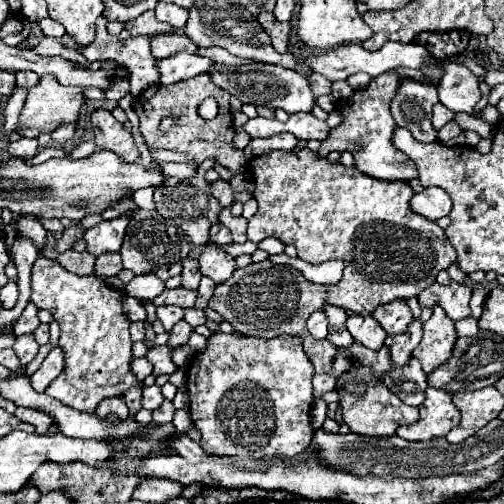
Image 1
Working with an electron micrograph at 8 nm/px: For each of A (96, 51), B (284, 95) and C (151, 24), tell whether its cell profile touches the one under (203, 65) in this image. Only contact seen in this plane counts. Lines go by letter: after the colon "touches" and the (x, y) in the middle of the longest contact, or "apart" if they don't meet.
A: touches (158, 70)
B: touches (210, 59)
C: apart

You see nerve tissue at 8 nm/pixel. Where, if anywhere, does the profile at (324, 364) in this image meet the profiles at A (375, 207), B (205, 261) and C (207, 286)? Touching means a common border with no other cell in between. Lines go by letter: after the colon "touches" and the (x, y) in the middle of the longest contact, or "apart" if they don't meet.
A: touches (326, 295)
B: touches (228, 278)
C: touches (212, 296)

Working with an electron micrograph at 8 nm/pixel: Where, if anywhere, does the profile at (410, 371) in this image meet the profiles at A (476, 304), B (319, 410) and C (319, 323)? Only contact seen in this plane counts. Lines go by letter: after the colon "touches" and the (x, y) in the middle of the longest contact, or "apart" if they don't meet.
A: apart
B: apart
C: apart

